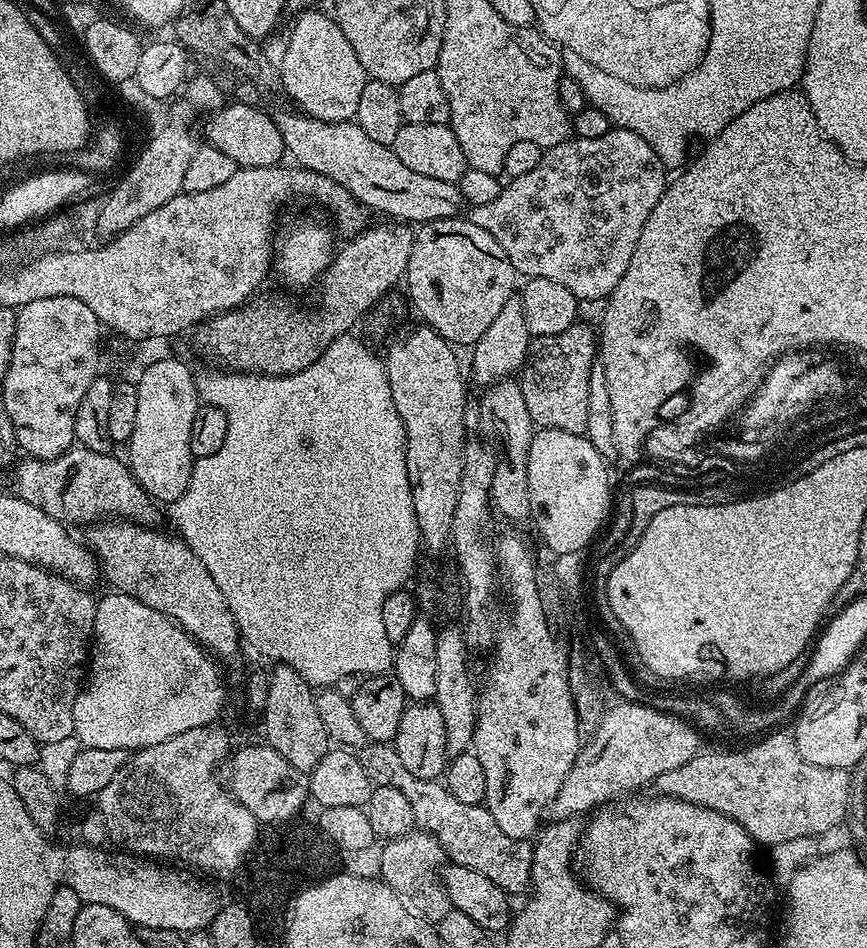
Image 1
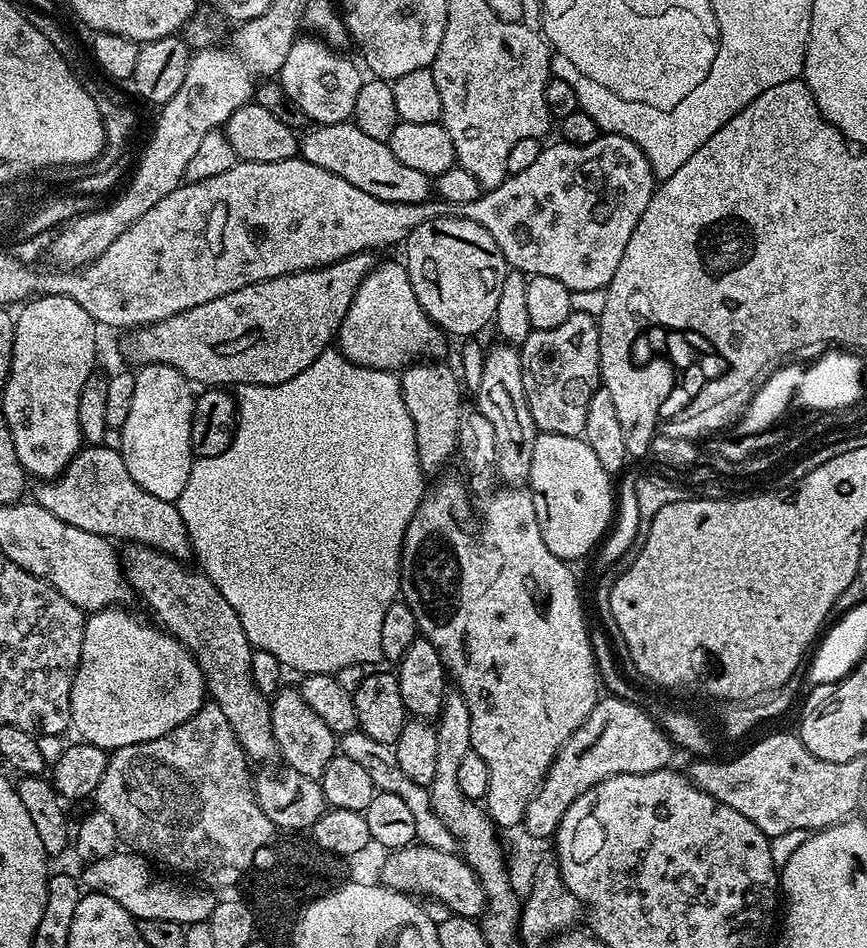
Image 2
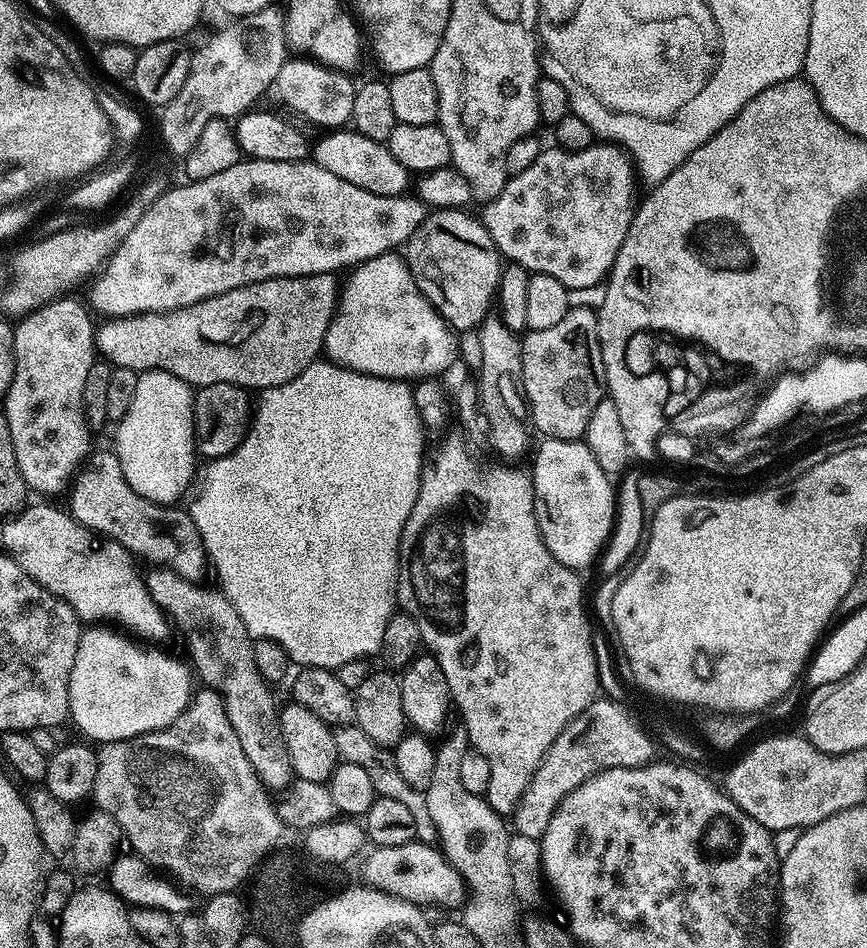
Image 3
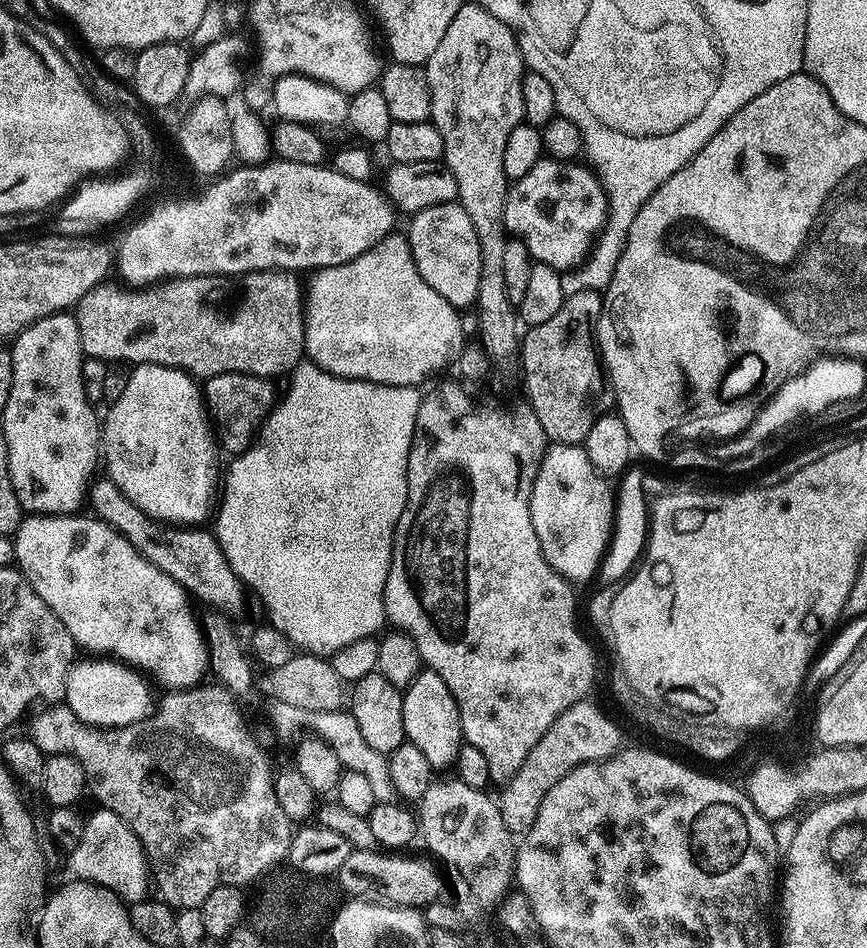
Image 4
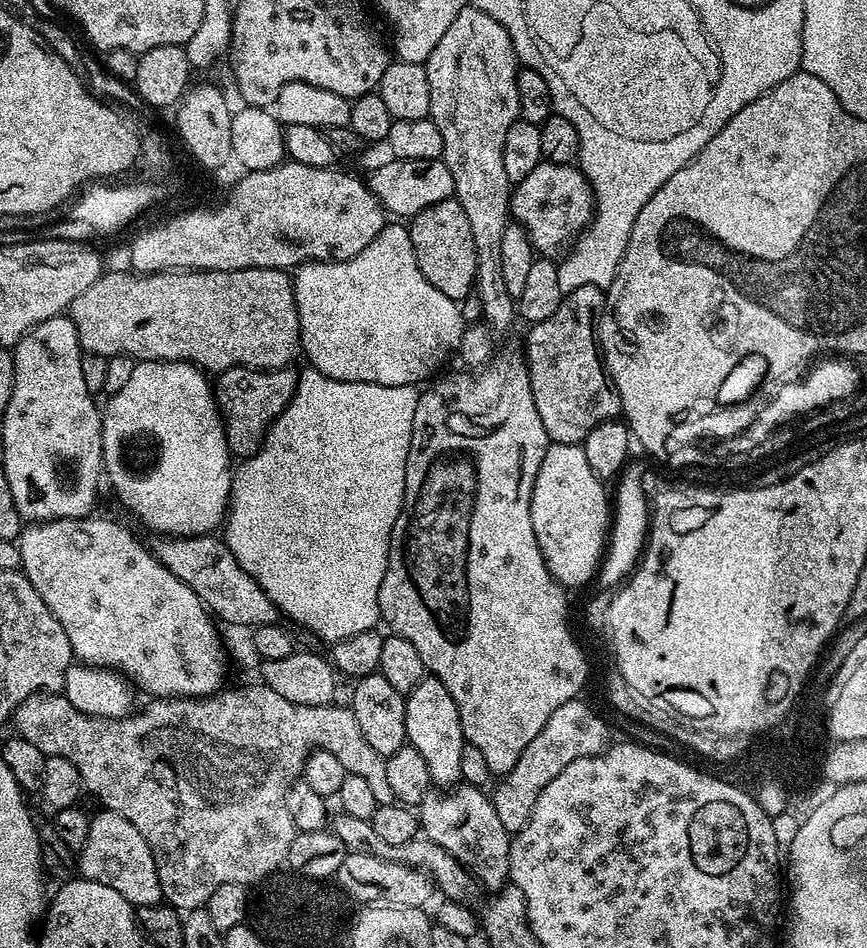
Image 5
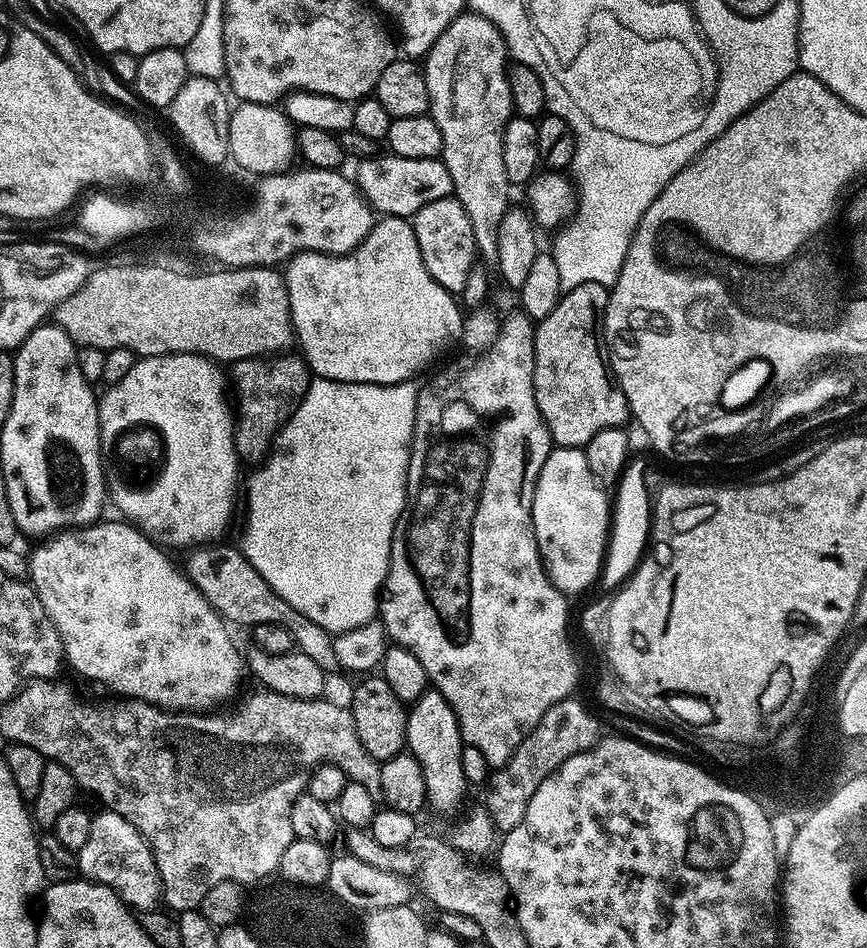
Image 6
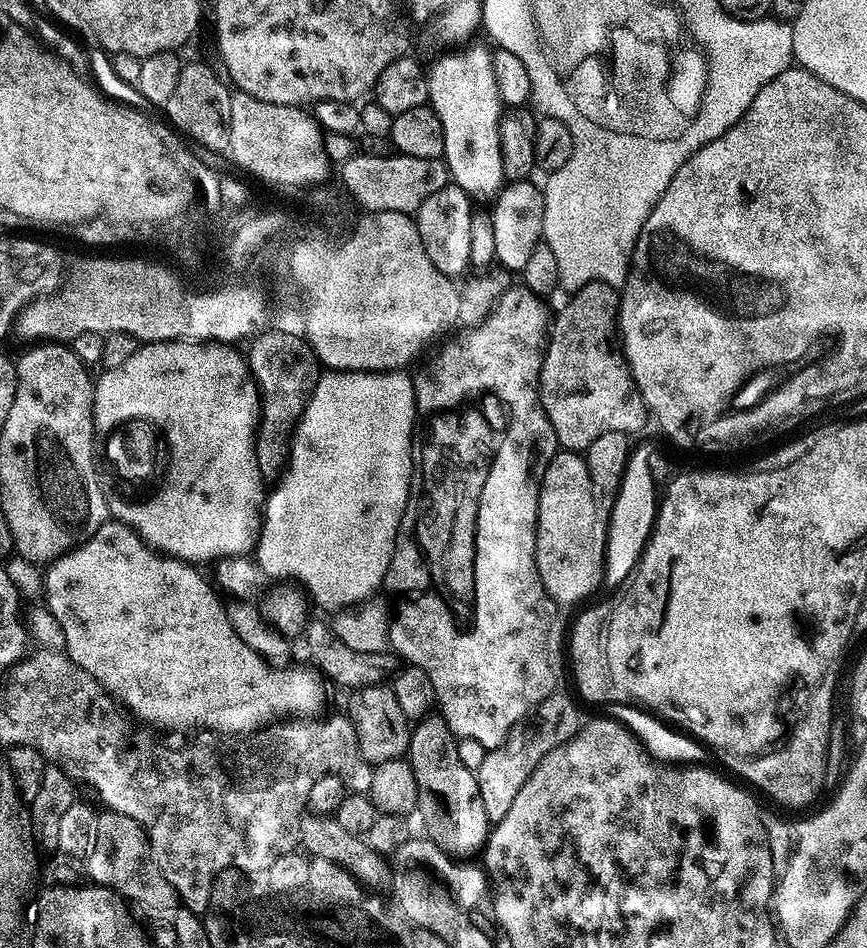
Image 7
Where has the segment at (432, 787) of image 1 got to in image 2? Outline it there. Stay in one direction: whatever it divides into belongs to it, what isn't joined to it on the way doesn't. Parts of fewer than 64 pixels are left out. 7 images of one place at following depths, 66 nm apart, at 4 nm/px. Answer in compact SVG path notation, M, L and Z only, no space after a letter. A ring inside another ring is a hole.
M355 730L339 737L338 748L343 756L351 758L352 761L358 762L358 766L365 768L366 774L370 774L370 782L374 782L377 790L398 794L398 798L406 802L406 807L414 813L414 826L419 843L443 852L453 851L457 847L455 836L444 825L440 815L432 809L431 791L425 785L412 781L407 774L402 774L402 766L398 766L398 758L393 745L374 742L374 738L370 738L365 732Z

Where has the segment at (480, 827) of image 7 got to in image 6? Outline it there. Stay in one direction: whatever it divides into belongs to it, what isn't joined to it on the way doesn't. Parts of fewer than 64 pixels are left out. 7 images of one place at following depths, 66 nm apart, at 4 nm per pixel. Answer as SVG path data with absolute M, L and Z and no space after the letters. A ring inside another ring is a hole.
M435 690L424 692L422 698L418 698L408 708L406 734L407 751L420 763L422 778L426 778L427 807L444 816L454 815L463 806L464 795L470 791L470 785L466 774L462 774L462 750L465 742L460 737L458 718L450 702L446 702L446 698L442 698L442 694Z

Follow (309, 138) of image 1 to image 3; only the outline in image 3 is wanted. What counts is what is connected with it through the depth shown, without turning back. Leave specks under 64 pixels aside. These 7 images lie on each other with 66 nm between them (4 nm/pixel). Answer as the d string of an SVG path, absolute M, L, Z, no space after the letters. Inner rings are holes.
M332 130L329 136L321 135L311 145L311 163L322 166L322 170L330 170L337 178L351 182L353 186L362 186L362 190L370 190L370 194L383 196L403 196L410 188L410 173L394 154L390 154L387 143L379 144L374 138L366 138L355 130Z

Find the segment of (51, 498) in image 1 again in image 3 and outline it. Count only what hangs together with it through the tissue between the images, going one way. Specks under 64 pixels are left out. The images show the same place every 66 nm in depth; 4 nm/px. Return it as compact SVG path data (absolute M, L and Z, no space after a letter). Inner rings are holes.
M93 451L88 459L80 465L80 471L76 473L71 485L72 508L70 515L82 526L109 540L118 542L122 547L131 552L133 557L141 561L149 560L156 568L169 568L175 576L181 576L184 580L203 581L204 568L206 572L206 557L204 555L204 543L194 526L189 511L180 509L180 506L170 504L155 504L146 498L142 498L129 484L122 474L122 466L118 462L115 451Z

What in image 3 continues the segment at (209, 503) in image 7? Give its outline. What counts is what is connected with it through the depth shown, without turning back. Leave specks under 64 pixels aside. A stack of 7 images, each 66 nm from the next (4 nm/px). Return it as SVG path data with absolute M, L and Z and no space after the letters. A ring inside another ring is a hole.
M141 372L130 410L115 425L114 451L126 482L142 498L155 504L175 505L198 476L194 434L193 389L169 372Z

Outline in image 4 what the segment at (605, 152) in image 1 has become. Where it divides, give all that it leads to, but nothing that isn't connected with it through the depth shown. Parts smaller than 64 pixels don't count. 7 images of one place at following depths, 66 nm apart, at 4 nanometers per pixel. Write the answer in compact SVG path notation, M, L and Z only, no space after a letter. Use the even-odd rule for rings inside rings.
M541 158L530 174L522 174L522 178L509 183L504 203L505 233L524 244L535 263L555 268L561 274L580 268L588 260L609 222L608 193L604 191L599 175L587 163L580 163Z

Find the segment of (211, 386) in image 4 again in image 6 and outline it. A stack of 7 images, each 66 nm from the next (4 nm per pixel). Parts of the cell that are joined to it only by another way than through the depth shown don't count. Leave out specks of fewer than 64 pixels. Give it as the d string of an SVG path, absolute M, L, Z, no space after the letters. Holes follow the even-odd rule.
M276 354L268 358L253 358L250 360L237 360L235 363L231 365L230 368L230 380L236 383L236 396L240 399L240 408L238 404L238 415L235 417L234 423L236 426L236 454L240 457L241 461L245 465L252 464L251 466L259 466L264 463L268 458L269 452L272 450L273 443L276 439L276 433L283 428L285 422L287 422L292 417L292 412L296 409L299 404L302 402L302 398L306 394L306 390L308 389L308 385L310 383L310 371L307 361L304 360L303 356L300 354L295 354L295 356L284 356L288 354Z

